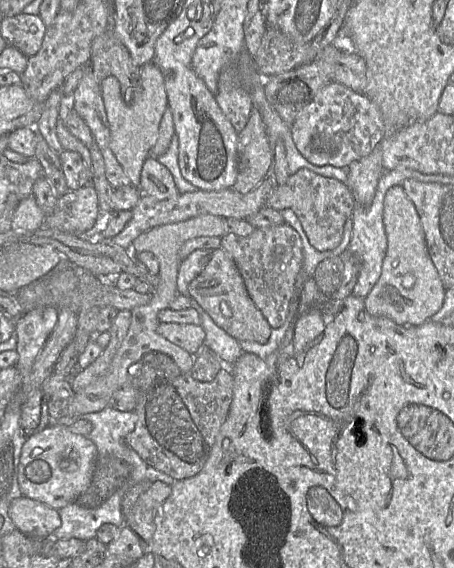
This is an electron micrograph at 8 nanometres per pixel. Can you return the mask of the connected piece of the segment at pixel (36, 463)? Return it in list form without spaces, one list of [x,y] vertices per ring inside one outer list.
[[[52,422],[48,427],[42,430],[39,433],[36,433],[26,439],[26,442],[22,446],[21,455],[18,466],[18,484],[22,496],[31,498],[33,500],[40,501],[51,508],[59,510],[73,502],[78,498],[80,494],[82,494],[91,484],[94,471],[96,468],[97,460],[98,460],[98,450],[96,445],[87,437],[75,434],[68,428],[68,422]]]

